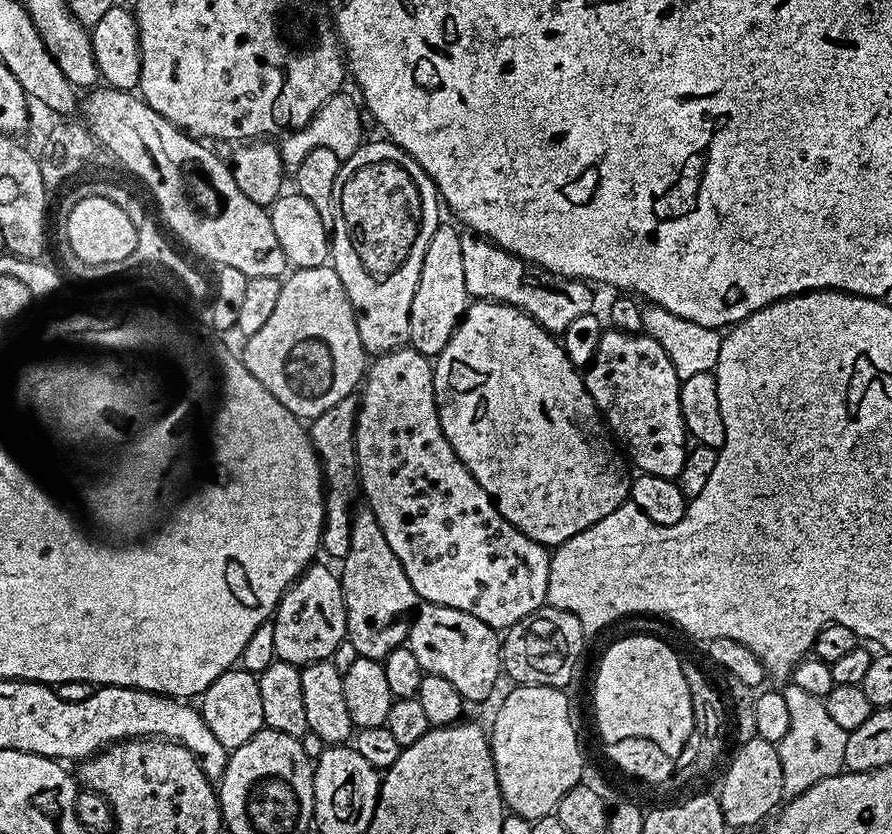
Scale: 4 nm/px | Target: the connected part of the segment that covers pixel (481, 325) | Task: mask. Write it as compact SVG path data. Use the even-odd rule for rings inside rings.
M478 300L469 303L468 311L464 313L460 325L454 330L450 342L446 342L439 356L435 357L432 381L434 382L440 429L446 442L450 442L454 454L458 454L466 470L470 470L478 486L482 486L482 490L490 494L490 498L496 504L498 511L506 518L506 522L510 522L522 534L526 534L526 538L545 546L561 544L574 538L574 534L582 534L582 530L594 526L594 522L602 522L606 514L614 514L614 510L618 510L629 499L629 465L618 451L600 411L596 408L594 398L590 398L584 385L581 369L574 367L570 358L566 358L563 343L553 333L546 331L537 320L530 318L530 314L526 314L521 308L501 304L499 300Z

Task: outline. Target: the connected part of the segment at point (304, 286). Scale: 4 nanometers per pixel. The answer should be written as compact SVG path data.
M328 264L289 271L283 277L280 297L270 318L258 329L258 334L247 337L243 343L242 359L246 370L250 370L290 414L304 422L318 418L318 414L330 410L330 406L342 402L342 398L353 395L366 376L366 353L362 338L358 338L356 311L346 294L346 286L342 286L342 278L338 278Z

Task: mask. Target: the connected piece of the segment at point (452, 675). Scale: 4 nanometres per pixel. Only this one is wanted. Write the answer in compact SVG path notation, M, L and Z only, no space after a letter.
M421 603L412 618L406 646L427 675L446 678L465 702L472 702L486 699L502 680L501 643L497 629L486 626L474 614L466 614L466 610Z

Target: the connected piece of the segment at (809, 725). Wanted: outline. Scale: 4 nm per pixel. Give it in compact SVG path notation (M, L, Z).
M789 683L787 687L783 689L783 693L786 706L790 709L790 730L786 732L786 738L780 740L778 747L784 775L784 790L789 797L793 797L810 790L824 778L840 775L846 758L848 732L831 720L821 697L806 694L802 686L794 683Z

